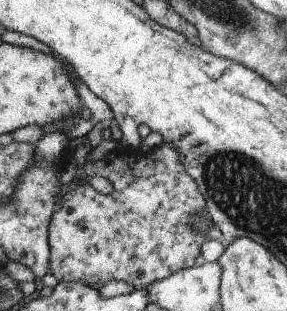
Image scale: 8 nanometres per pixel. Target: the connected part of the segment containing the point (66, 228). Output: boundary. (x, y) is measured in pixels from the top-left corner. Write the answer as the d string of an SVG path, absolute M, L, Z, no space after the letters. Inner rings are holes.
M118 144L112 148L110 154L106 154L104 158L100 158L100 160L92 160L92 162L86 160L84 166L82 166L82 175L90 176L90 174L98 174L98 176L106 178L112 186L112 192L109 194L101 194L88 186L88 184L82 184L82 186L73 188L72 190L69 190L67 194L63 195L60 200L59 208L51 213L50 222L47 226L47 243L49 246L48 272L56 278L57 282L81 281L82 284L86 284L86 286L97 288L101 287L104 283L118 281L132 284L135 288L143 287L151 282L166 278L179 270L190 268L192 264L194 264L196 257L199 256L200 246L202 246L202 242L204 242L204 235L216 236L216 233L211 232L211 228L208 224L210 219L204 211L204 197L198 192L196 183L190 178L190 176L188 176L185 168L182 168L176 150L170 148L170 146L166 146L166 144L159 144L153 149L145 149L142 153L136 154L131 153L131 148L127 151L118 150L116 149L117 147ZM192 216L195 216L195 220L200 222L199 226L194 222L188 222Z

